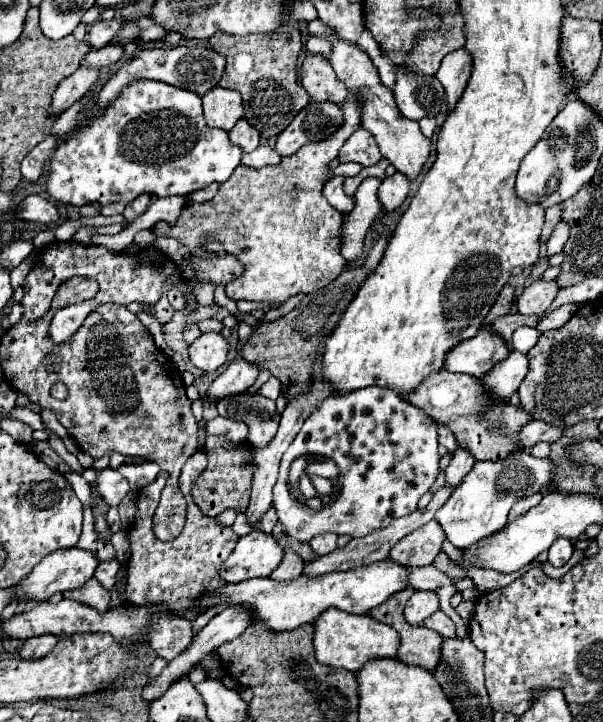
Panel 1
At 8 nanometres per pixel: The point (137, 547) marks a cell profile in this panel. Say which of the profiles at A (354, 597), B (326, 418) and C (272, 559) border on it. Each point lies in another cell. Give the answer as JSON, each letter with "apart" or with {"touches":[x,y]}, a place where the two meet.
{"A":{"touches":[211,593]},"B":"apart","C":{"touches":[225,560]}}

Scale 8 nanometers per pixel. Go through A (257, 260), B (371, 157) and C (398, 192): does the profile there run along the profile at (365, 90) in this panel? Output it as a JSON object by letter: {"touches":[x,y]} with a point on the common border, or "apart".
{"A":{"touches":[359,107]},"B":{"touches":[374,139]},"C":{"touches":[403,174]}}

